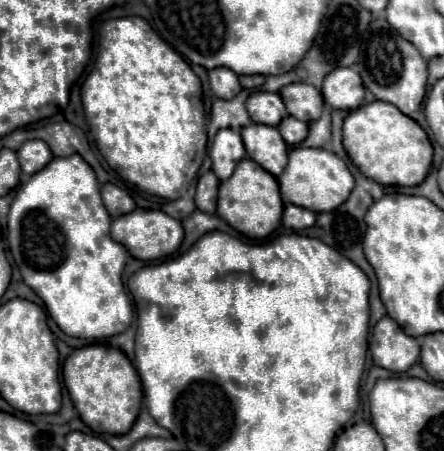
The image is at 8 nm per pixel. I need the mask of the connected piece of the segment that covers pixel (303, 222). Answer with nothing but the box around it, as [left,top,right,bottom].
[282,204,316,230]

